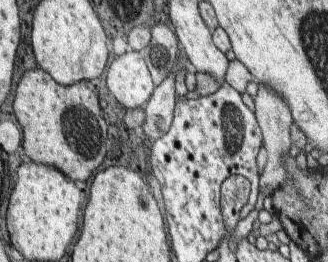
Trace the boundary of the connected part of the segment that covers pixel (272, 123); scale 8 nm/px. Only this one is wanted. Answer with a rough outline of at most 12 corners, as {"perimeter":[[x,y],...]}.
{"perimeter":[[258,84],[254,113],[267,150],[260,186],[289,181],[292,144],[285,97]]}

